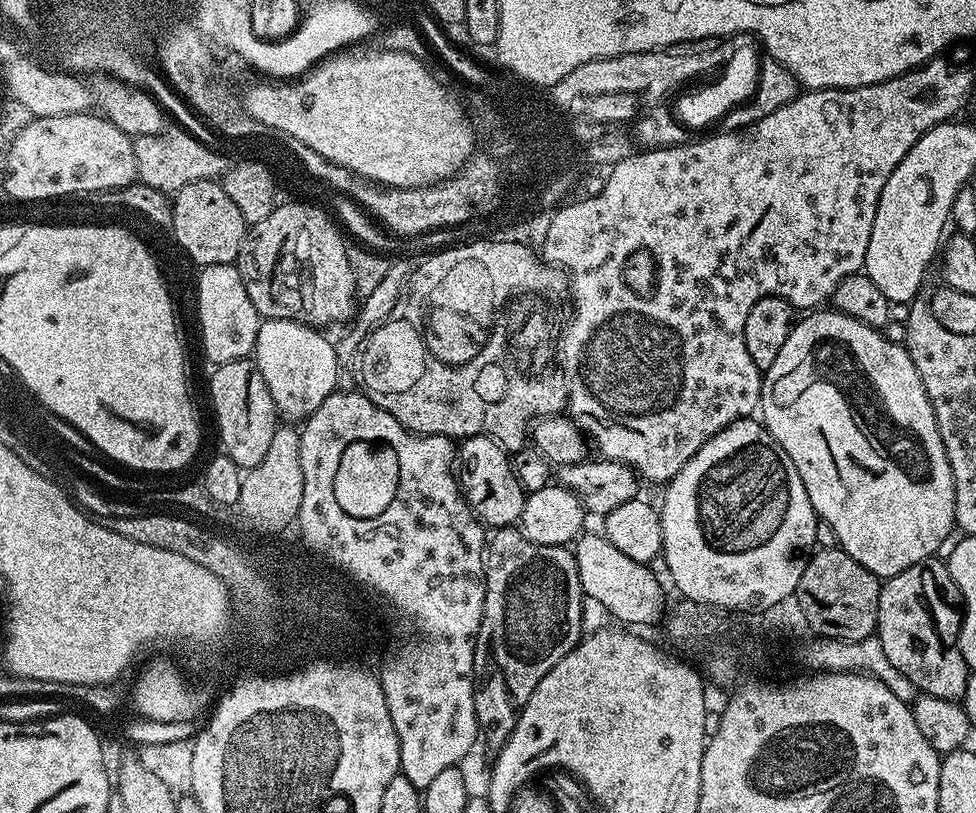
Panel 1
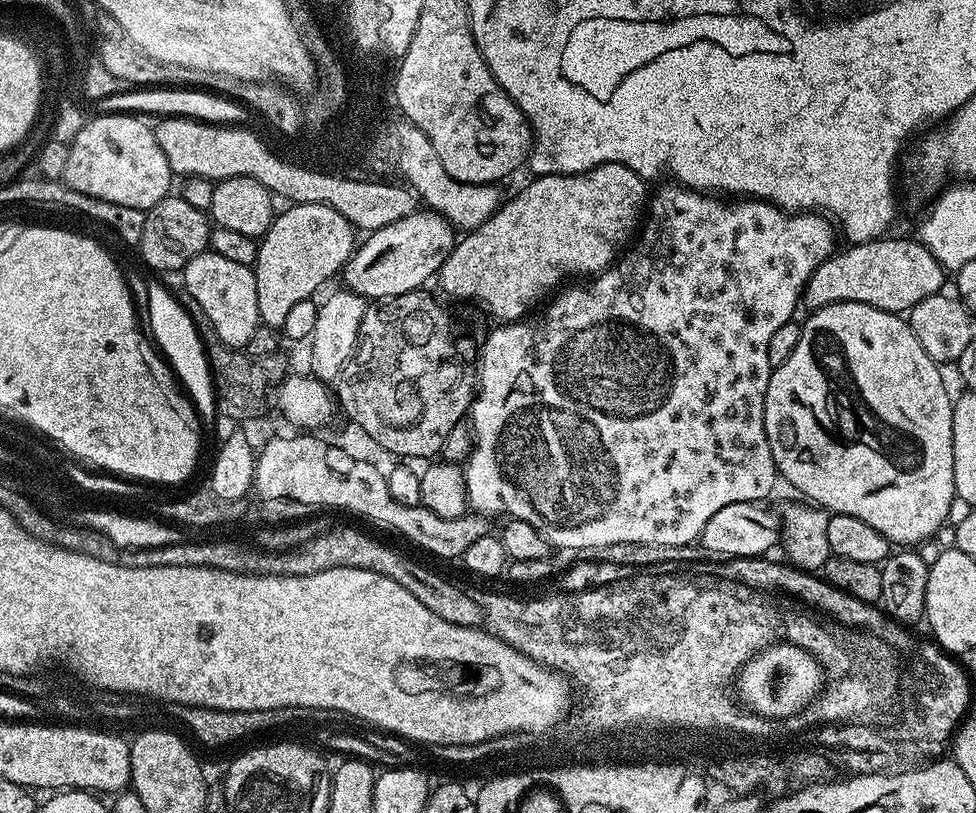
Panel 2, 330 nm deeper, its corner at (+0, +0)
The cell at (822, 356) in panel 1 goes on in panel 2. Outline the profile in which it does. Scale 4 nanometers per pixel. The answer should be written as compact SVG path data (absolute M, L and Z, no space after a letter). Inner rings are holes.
M842 302L840 304L831 304L825 308L817 308L811 313L812 316L808 321L803 321L800 329L800 337L798 338L798 346L794 346L794 354L790 354L790 358L786 358L786 362L775 365L772 370L772 377L768 383L766 390L766 402L764 403L764 425L766 426L766 438L770 442L770 454L776 463L777 473L781 477L784 476L805 496L805 501L811 502L813 505L819 506L821 509L827 510L829 513L841 516L842 514L850 514L854 518L862 518L862 522L866 522L870 526L874 526L874 530L878 530L878 534L885 536L892 546L920 546L923 540L928 540L944 523L948 520L948 515L952 512L952 504L956 500L956 487L954 486L954 430L952 429L952 405L953 397L948 397L948 388L944 385L944 376L941 365L930 358L930 354L926 354L926 350L922 350L922 342L918 342L918 338L914 338L912 327L908 324L907 319L903 315L895 312L887 312L886 310L878 310L874 306L866 306L858 302Z

